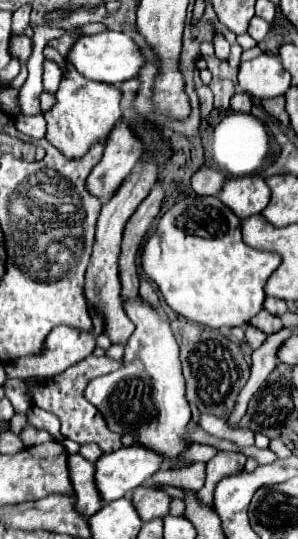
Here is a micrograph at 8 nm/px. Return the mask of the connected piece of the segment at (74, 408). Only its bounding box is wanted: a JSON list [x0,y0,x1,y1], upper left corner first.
[32,356,122,452]

